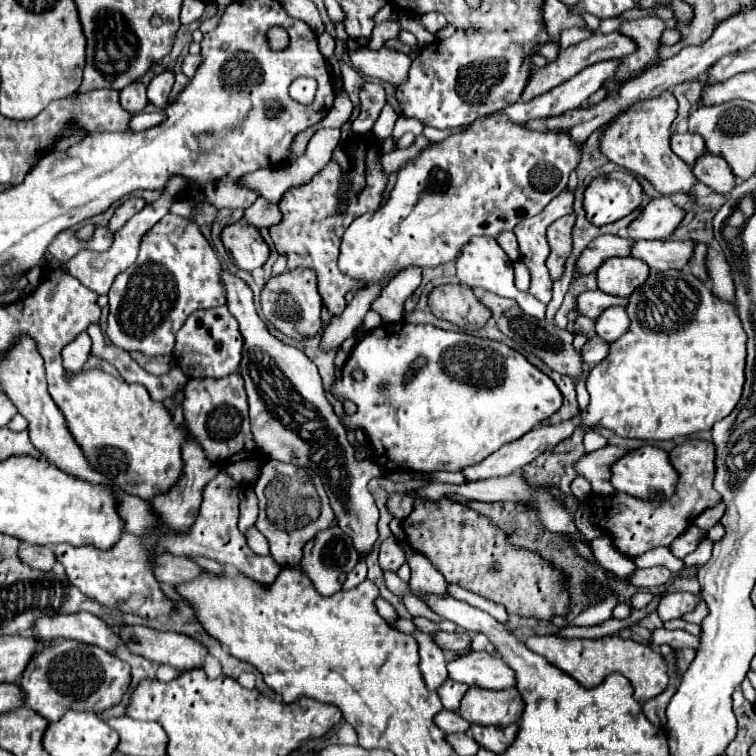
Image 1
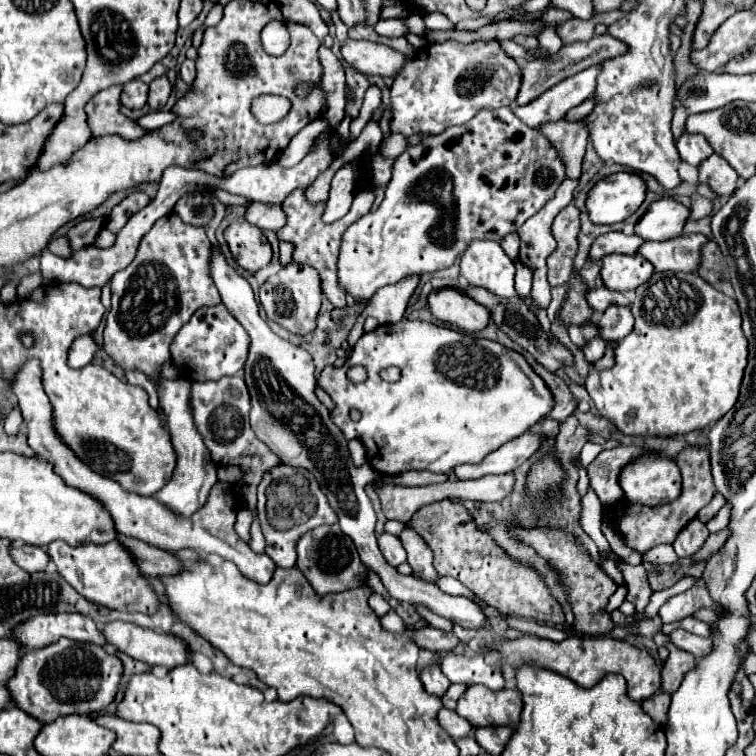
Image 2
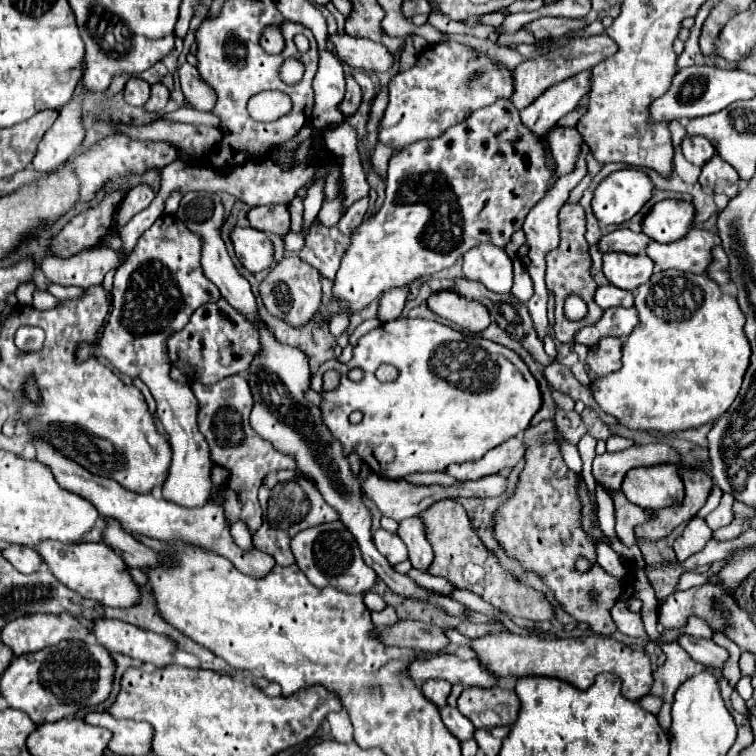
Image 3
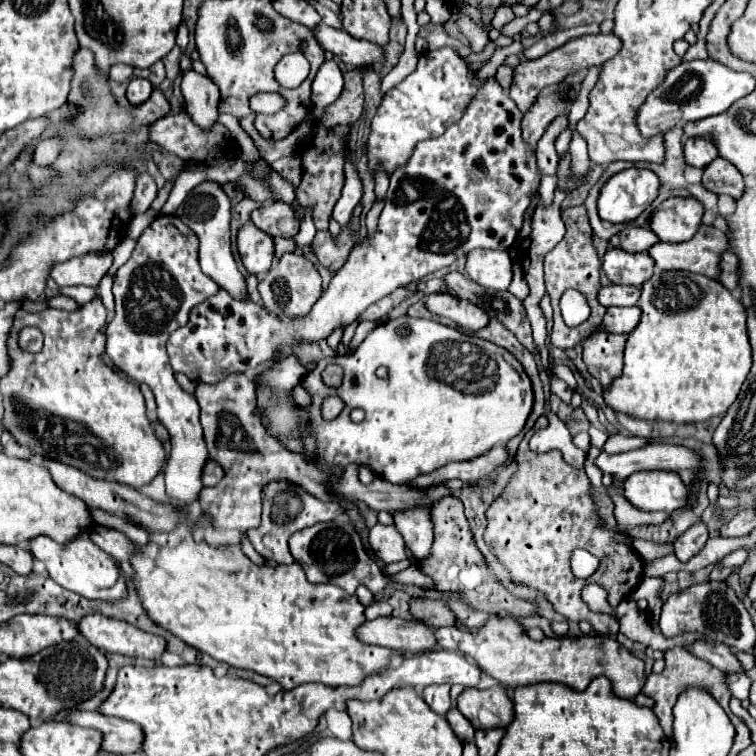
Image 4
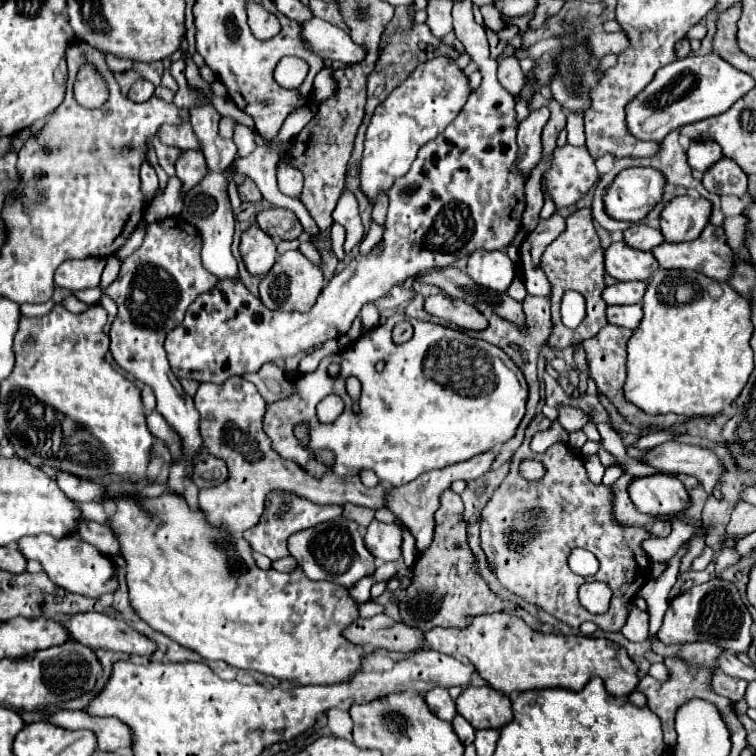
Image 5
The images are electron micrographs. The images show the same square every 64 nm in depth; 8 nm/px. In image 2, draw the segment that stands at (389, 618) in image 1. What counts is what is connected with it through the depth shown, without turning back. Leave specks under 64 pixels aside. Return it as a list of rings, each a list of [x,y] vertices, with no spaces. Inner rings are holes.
[[[372,594],[372,596],[370,596],[368,604],[372,606],[372,610],[374,610],[378,616],[384,616],[384,614],[390,610],[390,604],[388,604],[384,598],[378,598],[376,594]]]

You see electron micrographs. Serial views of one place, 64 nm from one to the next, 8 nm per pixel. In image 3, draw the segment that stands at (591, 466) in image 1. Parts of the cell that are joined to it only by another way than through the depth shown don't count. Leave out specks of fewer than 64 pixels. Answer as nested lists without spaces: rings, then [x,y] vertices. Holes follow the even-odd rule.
[[[646,444],[646,446],[630,446],[620,452],[604,452],[594,458],[594,478],[596,484],[602,486],[608,494],[620,492],[620,484],[630,468],[636,466],[652,466],[662,462],[678,464],[678,454],[666,444]]]

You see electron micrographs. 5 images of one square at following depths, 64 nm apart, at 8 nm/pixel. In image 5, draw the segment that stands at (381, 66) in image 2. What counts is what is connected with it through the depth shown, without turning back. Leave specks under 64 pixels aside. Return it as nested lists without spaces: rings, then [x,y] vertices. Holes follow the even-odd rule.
[[[312,18],[308,20],[308,24],[302,24],[302,32],[304,40],[308,40],[312,50],[324,60],[328,58],[342,64],[358,64],[366,58],[366,48],[362,44],[356,44],[348,32],[330,22]]]

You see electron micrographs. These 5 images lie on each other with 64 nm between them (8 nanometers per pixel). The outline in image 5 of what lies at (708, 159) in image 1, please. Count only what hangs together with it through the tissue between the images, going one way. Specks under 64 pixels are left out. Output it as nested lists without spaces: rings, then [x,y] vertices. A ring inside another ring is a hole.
[[[722,158],[704,172],[702,184],[712,194],[718,194],[718,196],[732,194],[732,196],[742,198],[746,194],[746,188],[748,188],[746,180],[748,180],[746,174],[738,168],[736,162]]]

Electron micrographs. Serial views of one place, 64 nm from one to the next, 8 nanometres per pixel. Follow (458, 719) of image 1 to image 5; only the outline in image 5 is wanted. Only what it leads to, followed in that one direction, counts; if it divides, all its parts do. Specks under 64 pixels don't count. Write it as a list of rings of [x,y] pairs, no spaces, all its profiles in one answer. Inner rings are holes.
[[[460,714],[454,716],[454,720],[452,720],[452,728],[454,728],[454,732],[458,734],[458,738],[462,740],[462,744],[470,744],[470,742],[474,742],[474,728],[472,728],[470,722],[468,722],[466,718],[462,718]]]

